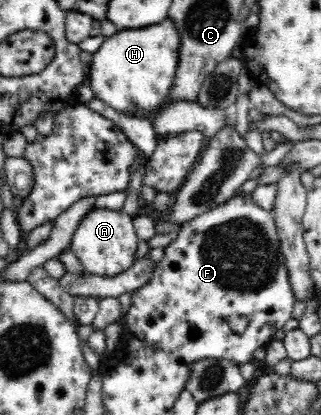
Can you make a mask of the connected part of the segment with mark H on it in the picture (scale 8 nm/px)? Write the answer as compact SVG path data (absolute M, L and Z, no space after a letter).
M166 17L162 22L142 29L117 31L109 38L110 40L104 40L100 48L94 52L93 61L86 73L86 83L95 90L96 98L133 117L150 116L158 108L165 107L172 98L180 58L180 29L176 28L174 21Z

